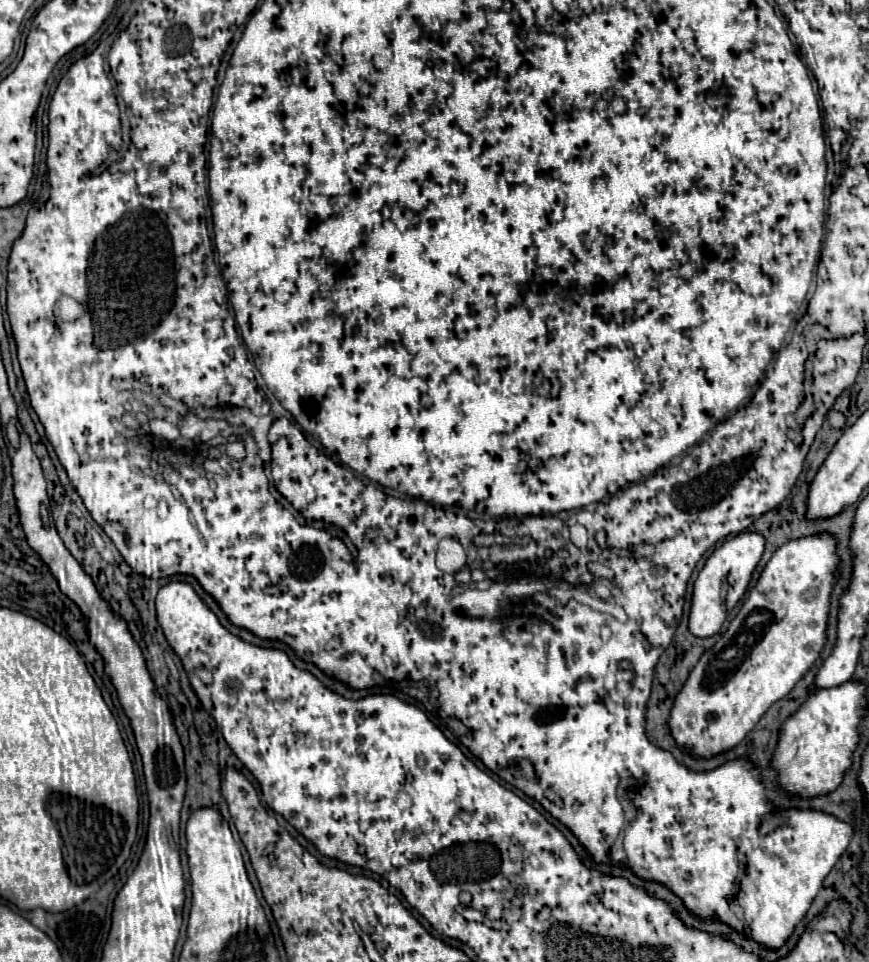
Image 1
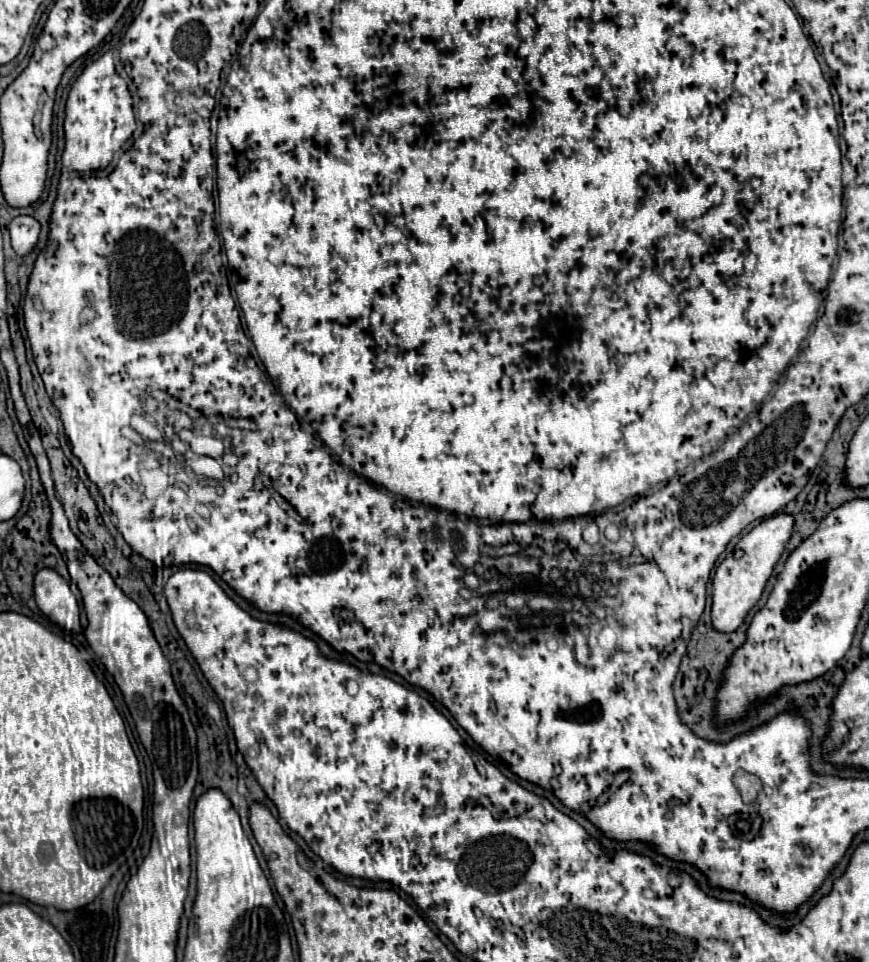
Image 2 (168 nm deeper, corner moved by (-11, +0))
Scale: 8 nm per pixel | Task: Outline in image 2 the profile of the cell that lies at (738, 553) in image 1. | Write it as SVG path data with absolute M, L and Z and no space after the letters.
M775 514L761 524L757 524L751 532L741 536L735 550L717 566L713 576L713 626L719 632L735 632L745 620L747 612L759 602L767 580L773 574L775 564L779 562L785 546L791 538L795 518L791 514Z

